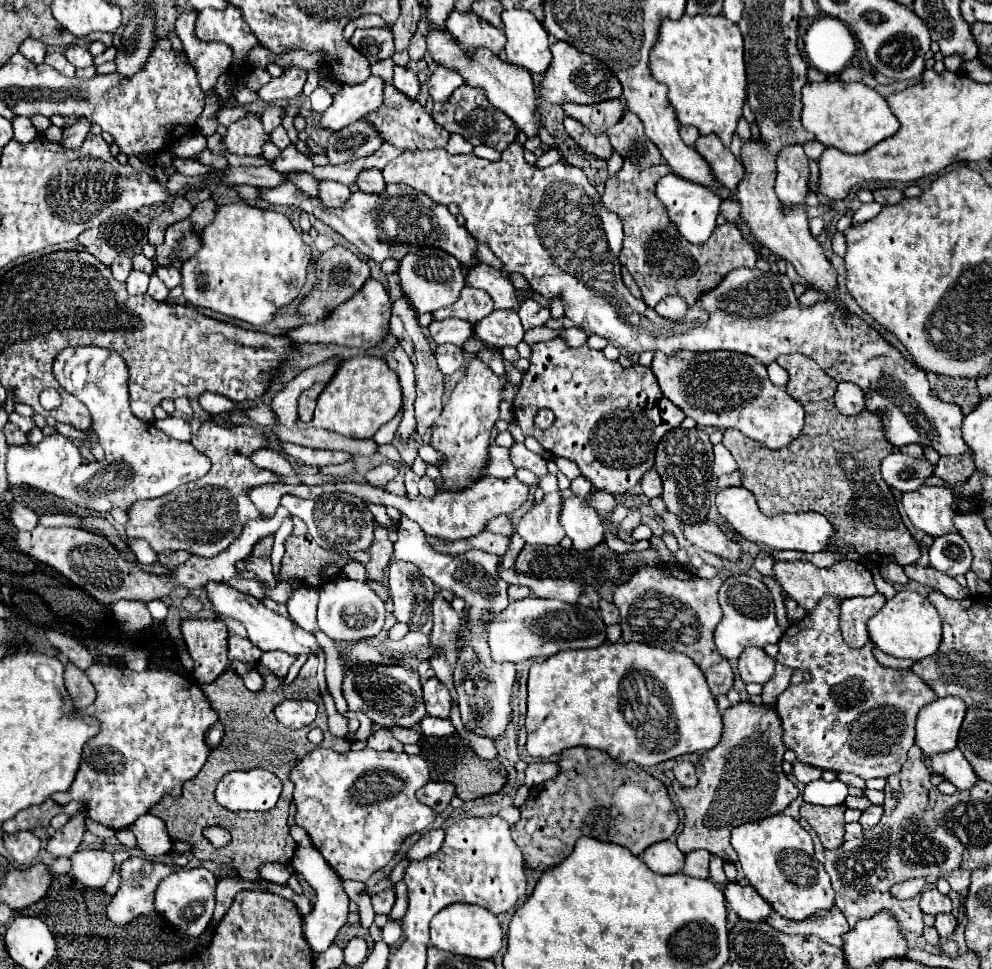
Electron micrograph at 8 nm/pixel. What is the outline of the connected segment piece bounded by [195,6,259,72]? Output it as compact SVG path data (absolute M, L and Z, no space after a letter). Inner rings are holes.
M227 6L225 10L215 10L215 8L201 10L195 22L195 34L201 40L207 40L207 42L215 40L231 46L235 52L233 72L243 70L245 54L259 44L255 36L251 36L251 30L247 28L247 24L243 24L239 10L231 6Z

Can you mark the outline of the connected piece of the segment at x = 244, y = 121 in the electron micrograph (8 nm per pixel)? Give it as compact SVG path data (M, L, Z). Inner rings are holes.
M247 112L247 116L239 118L227 128L227 136L223 138L225 150L233 154L259 156L263 144L267 142L267 134L263 130L263 122L255 112Z

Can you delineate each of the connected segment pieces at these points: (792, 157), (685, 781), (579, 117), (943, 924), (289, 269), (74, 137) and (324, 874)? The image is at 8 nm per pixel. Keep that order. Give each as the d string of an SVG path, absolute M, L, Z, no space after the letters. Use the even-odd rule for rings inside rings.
M793 144L789 148L783 148L777 154L777 176L775 176L775 192L779 200L785 200L787 204L805 202L805 196L809 192L807 180L809 180L809 166L803 146Z
M677 762L677 764L673 766L673 774L675 774L675 780L677 780L681 786L695 786L695 784L697 784L697 776L695 776L695 766L693 766L693 764Z
M605 100L599 104L591 104L591 106L581 106L581 104L563 104L563 110L567 116L575 118L577 122L581 122L585 128L589 128L591 134L599 136L603 132L607 132L611 126L615 126L623 114L625 114L625 106L621 100Z
M949 912L949 914L937 914L935 916L935 928L937 928L937 932L939 932L941 938L951 936L955 932L955 928L957 928L955 914L953 912Z
M249 204L219 206L215 218L199 234L201 248L183 264L183 296L199 308L209 308L253 326L267 324L273 314L293 302L307 274L311 248L285 214Z
M79 120L77 124L73 124L73 126L63 130L63 138L61 138L59 144L63 148L67 148L67 150L75 150L75 148L79 148L83 144L87 132L89 132L89 122L87 120Z
M297 846L291 865L297 874L303 877L311 884L316 893L316 902L309 916L303 918L303 936L307 940L307 944L311 946L313 952L325 952L329 944L333 944L337 932L341 930L341 926L347 920L347 906L349 906L349 898L343 892L341 884L337 882L337 874L331 870L331 867L323 860L323 856L319 856L319 850L315 850L314 846L302 847Z

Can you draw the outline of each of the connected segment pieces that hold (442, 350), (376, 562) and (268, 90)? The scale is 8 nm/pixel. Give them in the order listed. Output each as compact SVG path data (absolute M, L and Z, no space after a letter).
M441 344L441 346L437 346L435 356L437 356L437 362L439 362L439 370L445 376L451 376L451 374L455 374L457 370L461 370L465 366L463 350L455 348L453 344Z
M375 522L373 544L365 552L371 556L369 562L365 564L365 568L367 568L367 580L373 580L373 582L379 582L381 584L383 582L383 576L385 576L385 568L391 562L393 544L387 538L387 530L379 522Z
M287 66L283 68L283 74L279 78L271 78L271 82L259 90L259 98L265 102L297 98L303 92L305 80L307 80L307 74L303 68Z

